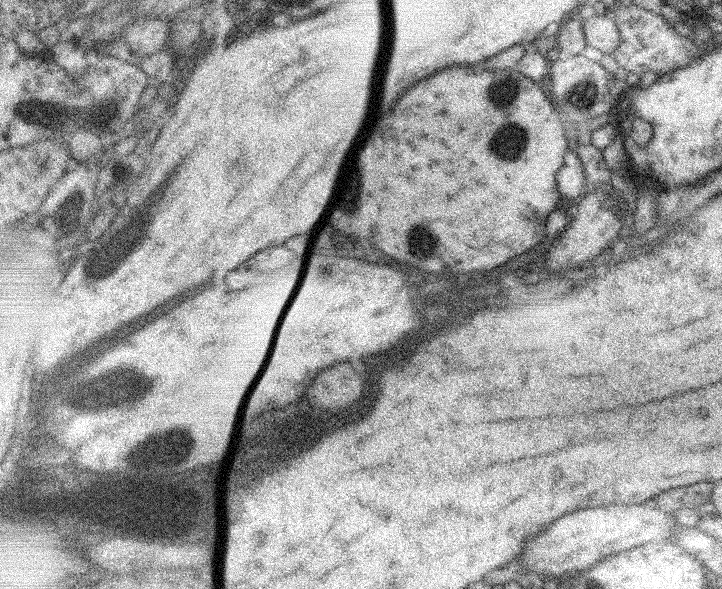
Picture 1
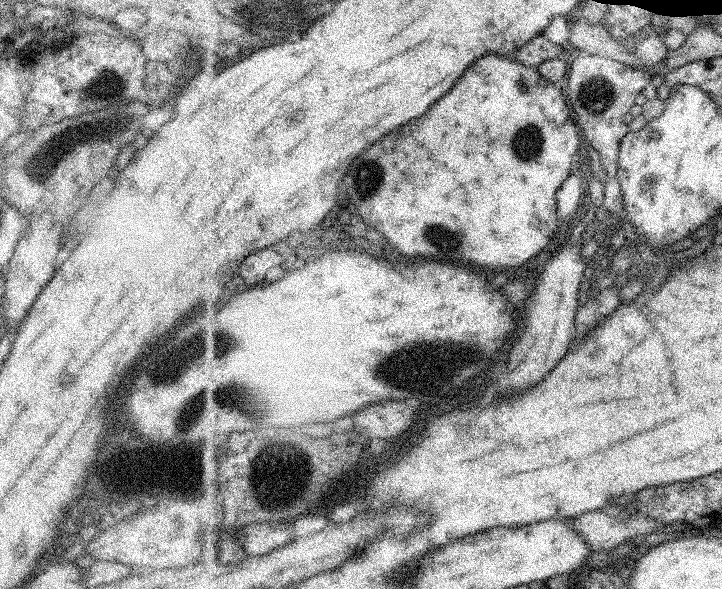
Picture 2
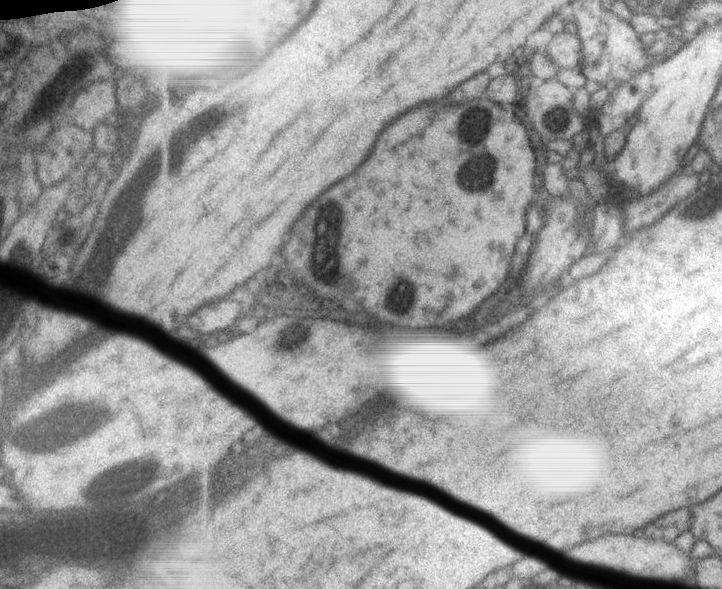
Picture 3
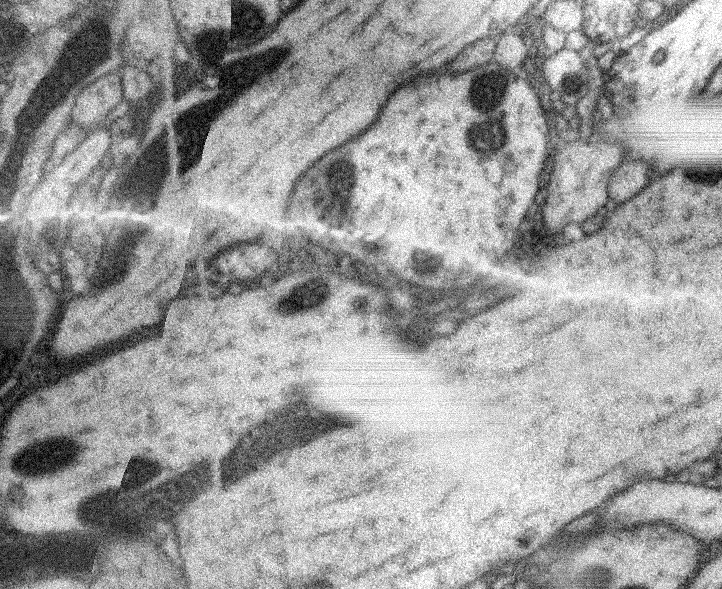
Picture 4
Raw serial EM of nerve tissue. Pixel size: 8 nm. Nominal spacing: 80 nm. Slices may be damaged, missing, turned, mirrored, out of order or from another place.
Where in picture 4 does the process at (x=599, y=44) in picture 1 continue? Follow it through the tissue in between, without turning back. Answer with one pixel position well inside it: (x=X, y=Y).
(x=567, y=14)

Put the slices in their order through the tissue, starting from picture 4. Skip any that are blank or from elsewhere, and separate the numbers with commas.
4, 3, 1, 2

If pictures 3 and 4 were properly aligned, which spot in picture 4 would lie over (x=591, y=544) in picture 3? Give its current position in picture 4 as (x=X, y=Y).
(x=624, y=491)

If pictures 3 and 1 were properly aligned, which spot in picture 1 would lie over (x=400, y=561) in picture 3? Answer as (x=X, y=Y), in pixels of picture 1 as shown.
(x=402, y=556)

